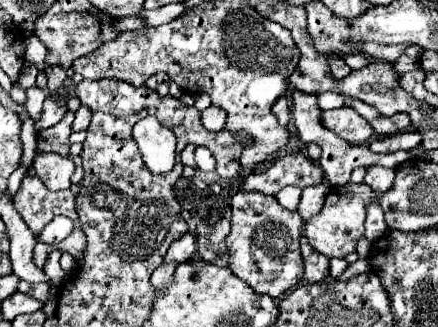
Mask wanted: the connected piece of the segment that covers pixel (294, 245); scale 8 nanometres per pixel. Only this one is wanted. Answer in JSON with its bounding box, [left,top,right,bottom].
[224,191,302,297]

